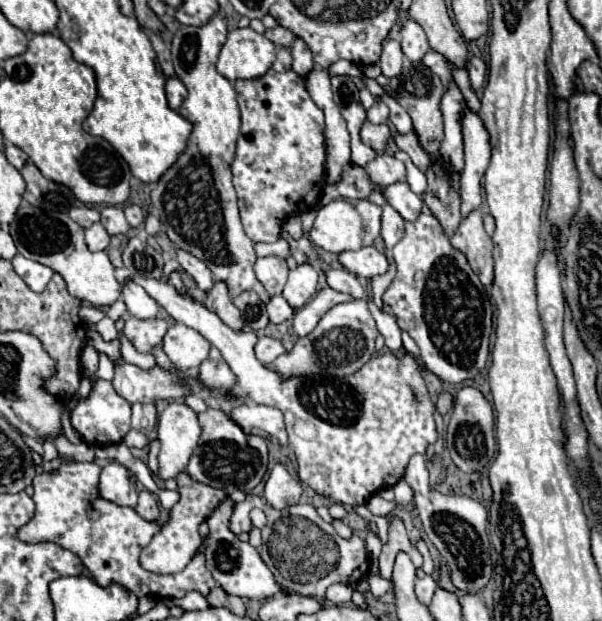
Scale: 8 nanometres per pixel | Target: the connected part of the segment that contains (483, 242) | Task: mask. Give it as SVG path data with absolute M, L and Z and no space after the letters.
M475 209L467 217L463 217L455 235L451 235L449 241L455 249L467 255L471 269L479 275L481 283L489 285L493 279L493 241L483 229L481 209Z

